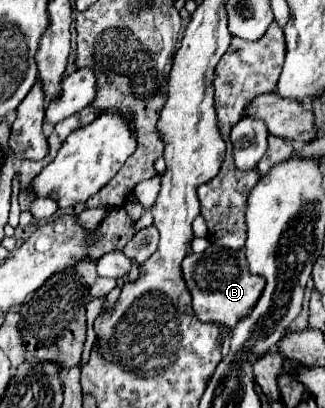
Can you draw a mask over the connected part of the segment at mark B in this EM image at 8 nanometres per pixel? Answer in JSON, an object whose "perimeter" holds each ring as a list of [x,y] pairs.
{"perimeter":[[[214,243],[204,253],[188,253],[182,261],[182,271],[188,291],[192,293],[192,309],[196,317],[202,323],[218,321],[228,329],[232,329],[236,321],[254,307],[264,289],[264,279],[248,273],[248,263],[238,251]]]}

